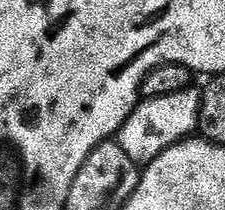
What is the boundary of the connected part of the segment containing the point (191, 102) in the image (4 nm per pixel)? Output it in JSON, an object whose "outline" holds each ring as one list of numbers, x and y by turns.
{"outline":[[181,87,177,91,154,99,141,100,116,135,117,144,131,163,144,167,167,150,189,138,198,127,199,103,202,102,199,88]]}

